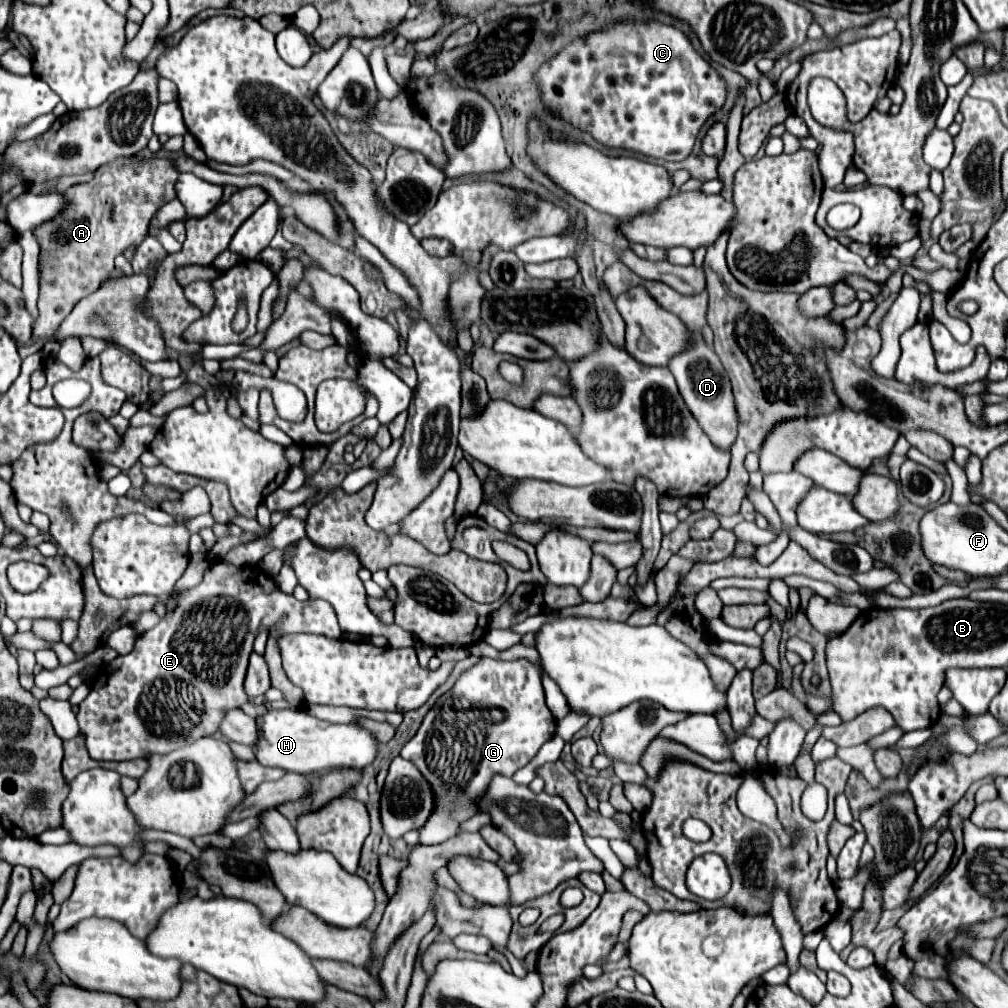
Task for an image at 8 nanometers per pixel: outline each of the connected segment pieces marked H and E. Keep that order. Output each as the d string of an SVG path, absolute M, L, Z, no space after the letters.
M277 708L257 718L259 736L253 748L255 758L263 766L277 766L287 772L309 774L327 772L331 768L365 768L369 766L379 750L377 740L355 724L329 724L317 720L303 710Z
M221 560L213 562L203 582L191 590L179 590L171 596L175 608L149 632L141 634L127 656L117 656L91 682L89 696L79 704L79 726L87 736L89 754L95 760L135 760L151 754L167 754L187 746L203 736L217 732L227 710L247 702L243 680L249 654L257 634L280 625L282 636L295 633L323 634L339 638L341 630L333 608L323 600L299 602L279 590L275 580L257 566L233 568Z

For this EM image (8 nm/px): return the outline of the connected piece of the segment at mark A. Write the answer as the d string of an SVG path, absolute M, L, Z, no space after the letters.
M129 156L129 158L125 158L125 160L113 160L113 164L103 164L101 168L97 168L93 180L75 184L75 186L71 186L71 188L65 190L65 196L69 196L69 208L65 210L65 216L57 216L57 220L47 220L45 226L33 228L33 234L35 234L35 238L37 238L37 242L39 242L39 248L41 248L41 254L39 254L39 320L37 320L35 328L33 328L35 340L39 340L41 336L51 336L51 334L57 330L57 326L61 324L61 320L73 310L73 306L75 306L81 298L93 294L93 292L99 288L99 284L115 270L115 258L117 258L119 254L123 254L127 248L137 248L137 246L145 240L147 230L149 230L149 222L151 222L153 214L155 214L163 204L167 204L169 200L175 198L175 182L177 182L177 176L179 176L179 170L175 168L175 164L173 164L171 158L145 158L145 160L139 160L137 156Z

